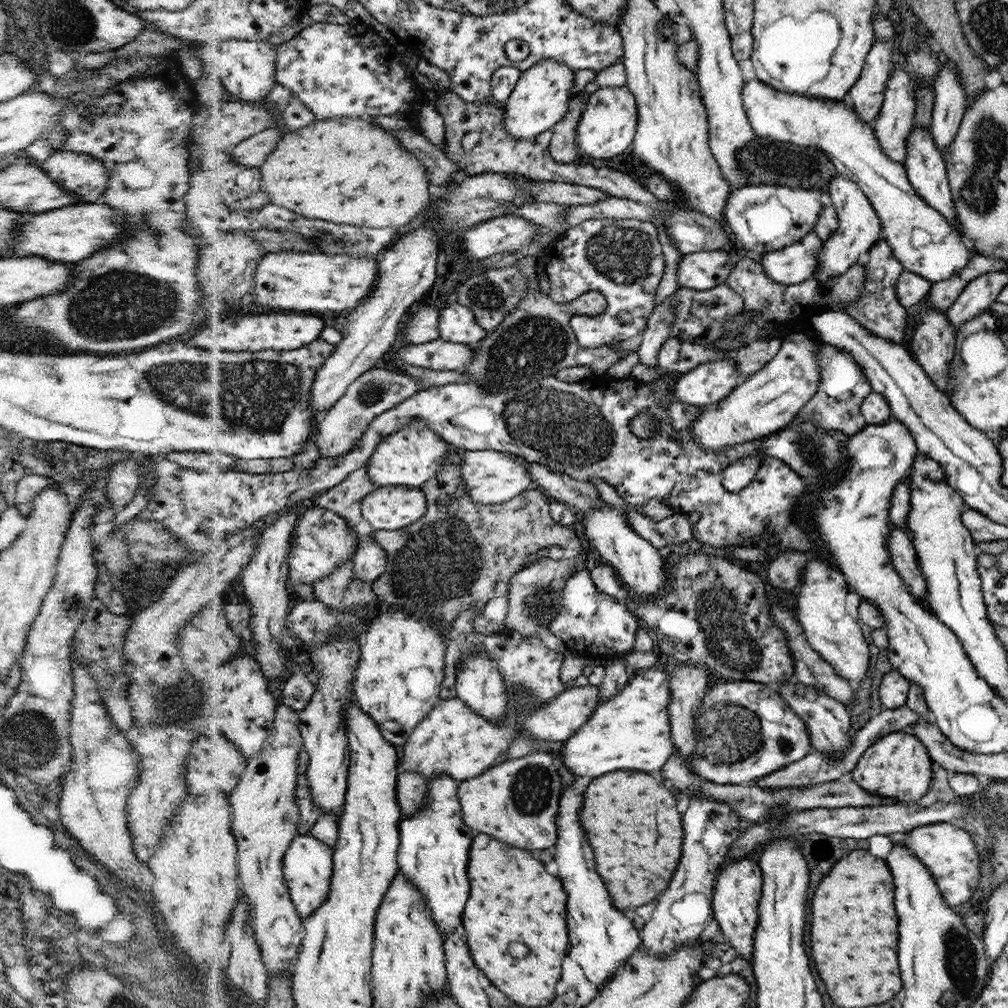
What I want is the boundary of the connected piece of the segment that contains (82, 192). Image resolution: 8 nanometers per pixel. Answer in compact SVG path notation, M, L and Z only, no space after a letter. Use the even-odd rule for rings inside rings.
M54 150L52 156L44 160L40 167L54 182L58 180L56 184L62 190L68 190L82 203L99 202L110 176L102 162L94 156L70 150Z

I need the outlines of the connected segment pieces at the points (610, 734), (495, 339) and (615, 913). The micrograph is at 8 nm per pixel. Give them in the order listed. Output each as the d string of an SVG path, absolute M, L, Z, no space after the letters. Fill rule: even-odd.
M658 669L635 674L620 693L603 700L588 721L564 743L558 756L562 758L560 762L574 776L586 778L598 778L614 770L658 770L675 750L669 712L672 702L670 674Z
M536 256L522 257L515 263L522 278L526 278L528 287L522 295L522 301L510 311L500 325L489 332L484 339L475 345L471 362L461 371L466 375L466 382L481 385L490 393L502 393L526 387L528 384L549 377L554 377L564 368L588 366L586 354L594 354L594 350L584 350L577 343L571 319L574 315L594 316L606 310L607 301L598 291L588 291L568 304L540 296L537 281Z
M570 788L566 790L566 796L562 796L560 803L560 814L557 818L560 840L552 852L562 876L560 880L566 884L566 892L570 892L570 958L580 964L586 979L598 989L613 979L629 962L634 952L641 948L641 933L634 927L631 914L622 912L612 904L604 882L596 874L592 848L588 846L584 830L578 822L582 796L574 796Z

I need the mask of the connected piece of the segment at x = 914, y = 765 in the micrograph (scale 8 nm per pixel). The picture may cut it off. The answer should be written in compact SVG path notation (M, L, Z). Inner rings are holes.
M902 731L888 733L864 751L849 776L868 794L896 798L898 802L905 804L917 803L928 792L933 782L933 759L928 756L924 745L914 735Z

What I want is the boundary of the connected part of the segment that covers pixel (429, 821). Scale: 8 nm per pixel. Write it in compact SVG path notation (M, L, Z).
M442 775L430 780L428 806L422 808L416 816L404 816L401 822L401 852L399 853L400 873L404 874L425 897L434 920L442 928L445 936L452 936L462 930L464 904L468 900L468 864L473 838L476 832L465 824L461 811L458 787L460 783L454 776Z

